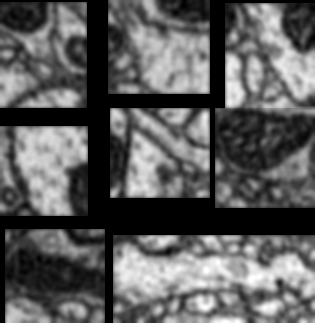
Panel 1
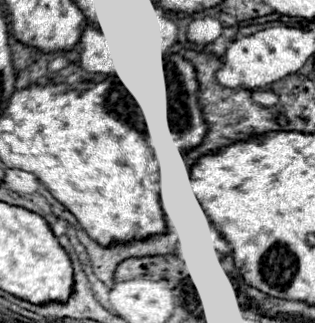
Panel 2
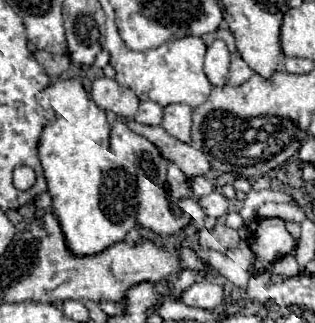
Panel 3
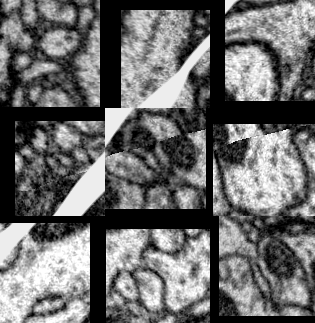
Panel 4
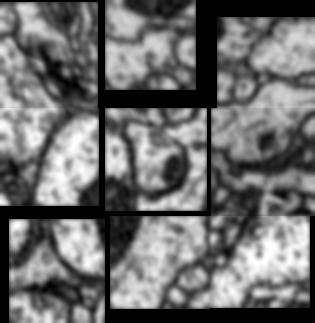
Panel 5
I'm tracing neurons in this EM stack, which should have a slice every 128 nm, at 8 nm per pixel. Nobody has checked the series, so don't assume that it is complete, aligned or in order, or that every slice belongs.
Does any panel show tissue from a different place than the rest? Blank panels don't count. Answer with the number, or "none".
2

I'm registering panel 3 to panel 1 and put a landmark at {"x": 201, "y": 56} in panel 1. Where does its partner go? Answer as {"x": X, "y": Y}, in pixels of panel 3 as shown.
{"x": 179, "y": 59}

